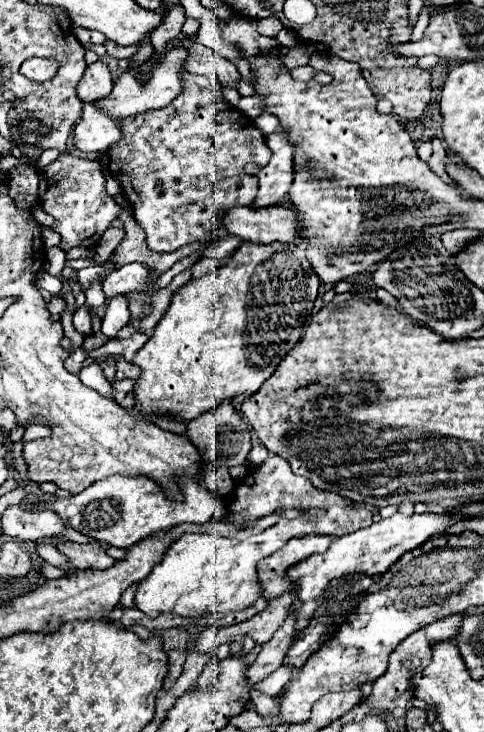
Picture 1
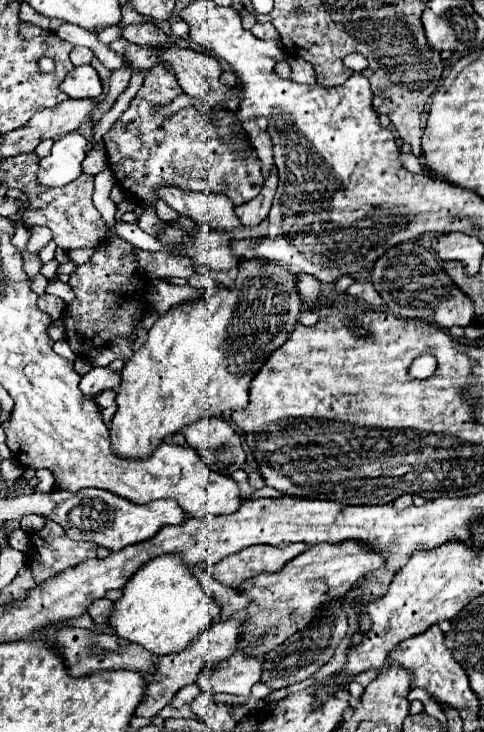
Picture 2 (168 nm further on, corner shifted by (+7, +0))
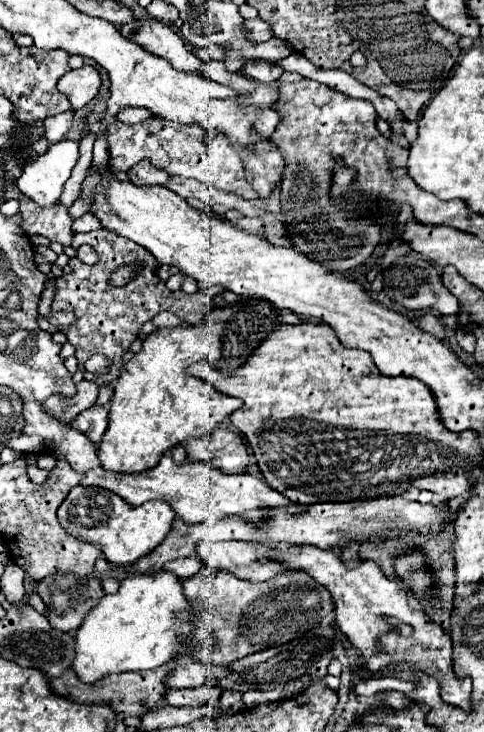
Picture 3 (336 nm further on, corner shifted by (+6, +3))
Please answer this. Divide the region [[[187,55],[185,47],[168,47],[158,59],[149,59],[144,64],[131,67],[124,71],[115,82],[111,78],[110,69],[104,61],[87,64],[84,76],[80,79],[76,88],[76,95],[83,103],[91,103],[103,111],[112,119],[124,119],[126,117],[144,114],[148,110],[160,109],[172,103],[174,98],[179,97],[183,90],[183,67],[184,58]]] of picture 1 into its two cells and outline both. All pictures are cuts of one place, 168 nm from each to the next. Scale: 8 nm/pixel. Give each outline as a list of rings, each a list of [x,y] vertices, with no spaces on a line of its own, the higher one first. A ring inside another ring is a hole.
[[[172,46],[168,47],[163,55],[158,56],[158,59],[149,59],[142,65],[126,69],[124,74],[113,83],[112,92],[99,101],[93,101],[91,105],[95,105],[108,117],[119,120],[168,106],[174,98],[179,97],[180,91],[183,90],[182,75],[185,71],[183,67],[185,55],[187,55],[185,47]]]
[[[99,58],[97,61],[87,64],[84,76],[82,76],[76,88],[76,95],[83,103],[99,101],[112,92],[113,83],[110,69]]]

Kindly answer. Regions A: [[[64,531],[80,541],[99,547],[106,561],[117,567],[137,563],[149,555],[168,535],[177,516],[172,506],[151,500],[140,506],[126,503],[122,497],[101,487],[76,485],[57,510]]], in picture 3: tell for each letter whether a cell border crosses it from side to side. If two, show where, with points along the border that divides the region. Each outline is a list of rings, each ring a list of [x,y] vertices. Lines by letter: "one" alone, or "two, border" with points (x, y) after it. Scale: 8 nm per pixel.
A: one

